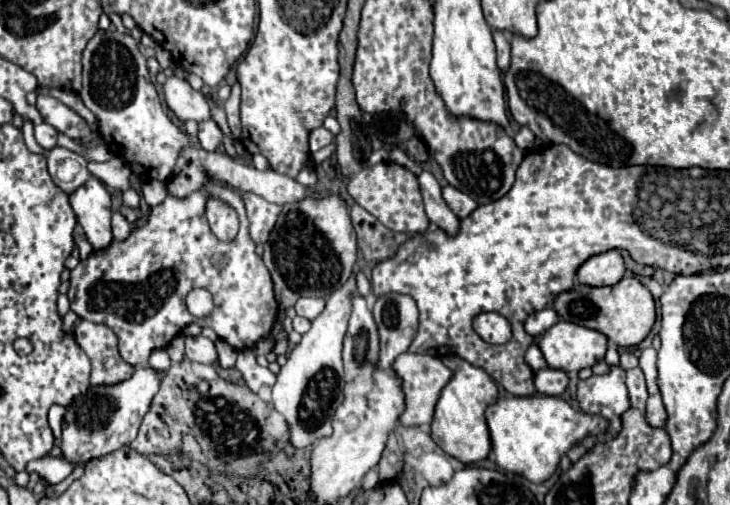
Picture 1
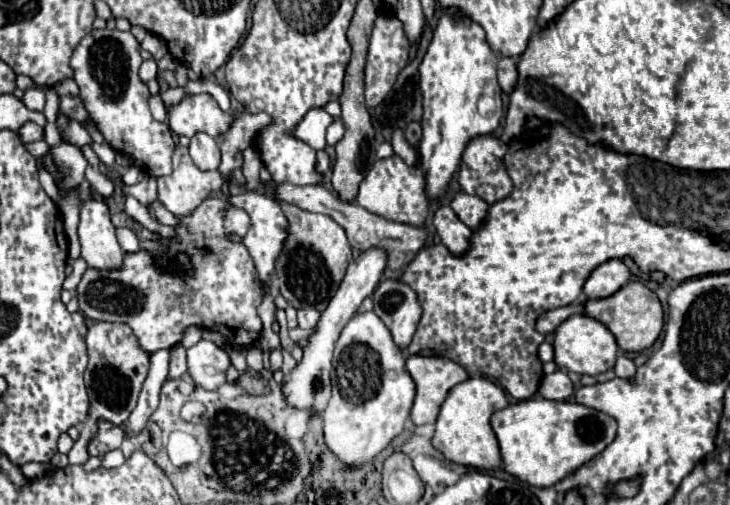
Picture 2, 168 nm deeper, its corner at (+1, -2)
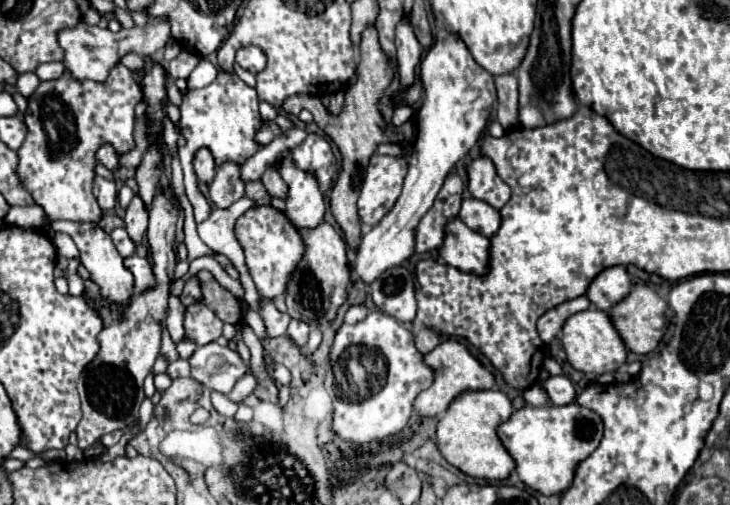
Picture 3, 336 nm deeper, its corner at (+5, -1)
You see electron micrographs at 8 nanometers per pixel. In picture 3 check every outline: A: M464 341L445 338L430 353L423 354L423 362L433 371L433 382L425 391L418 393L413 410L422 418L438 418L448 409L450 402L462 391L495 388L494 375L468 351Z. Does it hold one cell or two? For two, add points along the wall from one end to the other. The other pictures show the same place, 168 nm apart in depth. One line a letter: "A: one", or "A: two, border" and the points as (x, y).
A: one

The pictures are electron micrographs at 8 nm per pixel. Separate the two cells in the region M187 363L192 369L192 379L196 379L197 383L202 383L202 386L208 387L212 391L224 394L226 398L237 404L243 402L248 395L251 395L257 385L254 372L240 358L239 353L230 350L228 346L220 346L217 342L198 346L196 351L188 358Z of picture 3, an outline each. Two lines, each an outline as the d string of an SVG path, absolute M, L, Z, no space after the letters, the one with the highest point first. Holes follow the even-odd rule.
M217 342L198 346L187 363L192 369L192 379L224 395L232 391L247 368L239 353L230 350L228 346L220 346Z
M247 365L246 371L241 379L234 384L234 388L230 393L225 394L225 397L232 402L239 404L243 402L245 397L253 393L254 388L257 385L257 378L254 376L254 372L249 365Z

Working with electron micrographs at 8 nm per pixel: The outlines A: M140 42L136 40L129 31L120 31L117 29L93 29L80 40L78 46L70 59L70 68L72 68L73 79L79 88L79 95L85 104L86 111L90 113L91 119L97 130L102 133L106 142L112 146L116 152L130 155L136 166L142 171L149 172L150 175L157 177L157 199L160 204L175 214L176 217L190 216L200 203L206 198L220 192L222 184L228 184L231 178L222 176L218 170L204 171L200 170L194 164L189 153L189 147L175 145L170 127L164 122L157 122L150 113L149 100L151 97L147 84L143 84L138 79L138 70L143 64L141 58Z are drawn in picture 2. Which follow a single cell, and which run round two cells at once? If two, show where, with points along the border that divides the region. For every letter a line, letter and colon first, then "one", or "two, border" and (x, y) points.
A: two, border (175, 145), (171, 158), (171, 172), (157, 177)

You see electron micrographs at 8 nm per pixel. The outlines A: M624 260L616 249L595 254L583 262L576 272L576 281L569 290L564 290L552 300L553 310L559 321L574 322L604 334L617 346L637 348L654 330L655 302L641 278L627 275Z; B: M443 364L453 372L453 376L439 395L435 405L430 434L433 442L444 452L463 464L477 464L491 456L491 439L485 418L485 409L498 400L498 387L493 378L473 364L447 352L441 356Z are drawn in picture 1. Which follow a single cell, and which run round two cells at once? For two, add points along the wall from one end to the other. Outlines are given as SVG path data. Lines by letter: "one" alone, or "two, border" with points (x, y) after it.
A: two, border (627, 275), (611, 285), (595, 286), (575, 282)
B: one

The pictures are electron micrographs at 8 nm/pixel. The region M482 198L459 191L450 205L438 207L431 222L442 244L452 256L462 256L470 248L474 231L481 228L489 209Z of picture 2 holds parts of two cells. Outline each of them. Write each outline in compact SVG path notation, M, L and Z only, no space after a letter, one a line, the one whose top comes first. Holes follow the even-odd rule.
M459 191L450 203L450 208L454 210L456 216L472 231L481 228L485 221L489 209L488 203L482 198L467 194L466 191Z
M450 205L438 207L431 222L434 222L436 227L433 230L452 256L462 256L470 248L474 231L456 216Z

